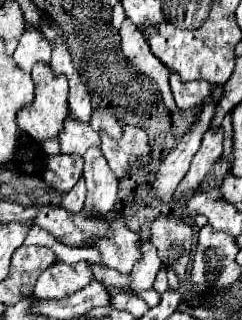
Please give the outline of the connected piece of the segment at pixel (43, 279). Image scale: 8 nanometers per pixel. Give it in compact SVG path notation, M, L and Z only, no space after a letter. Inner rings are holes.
M54 261L52 267L40 273L34 287L34 295L38 299L62 299L80 291L90 281L92 281L92 273L84 261L74 263L74 265Z

